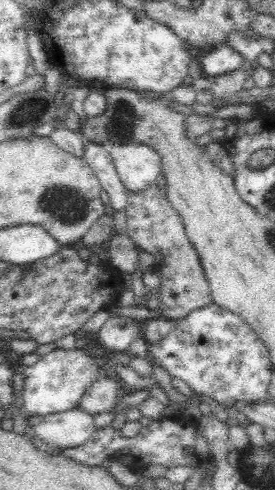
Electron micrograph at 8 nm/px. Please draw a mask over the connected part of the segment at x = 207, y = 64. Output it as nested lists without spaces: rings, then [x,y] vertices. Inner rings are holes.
[[[227,43],[219,44],[217,47],[198,54],[202,73],[204,76],[212,77],[226,74],[242,67],[243,56]]]

